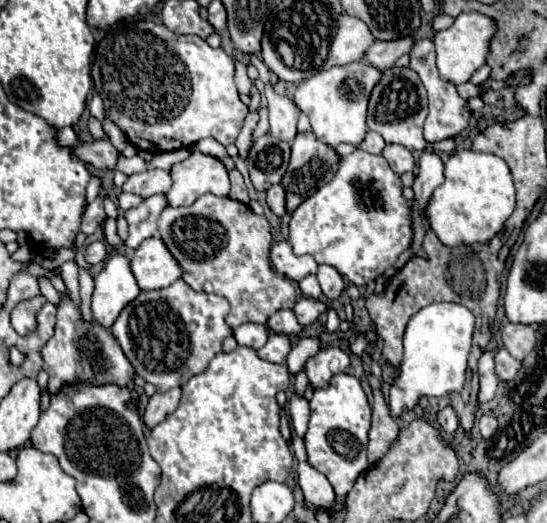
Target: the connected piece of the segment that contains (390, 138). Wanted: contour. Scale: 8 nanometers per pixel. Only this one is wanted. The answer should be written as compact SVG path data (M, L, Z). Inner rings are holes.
M389 68L383 72L383 78L373 88L369 98L369 130L383 136L387 144L401 144L409 150L423 152L429 142L423 138L423 122L427 118L427 94L419 76L411 68Z

